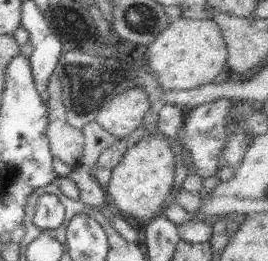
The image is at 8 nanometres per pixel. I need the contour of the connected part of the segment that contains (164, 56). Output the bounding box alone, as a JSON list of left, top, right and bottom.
[146,16,228,90]

